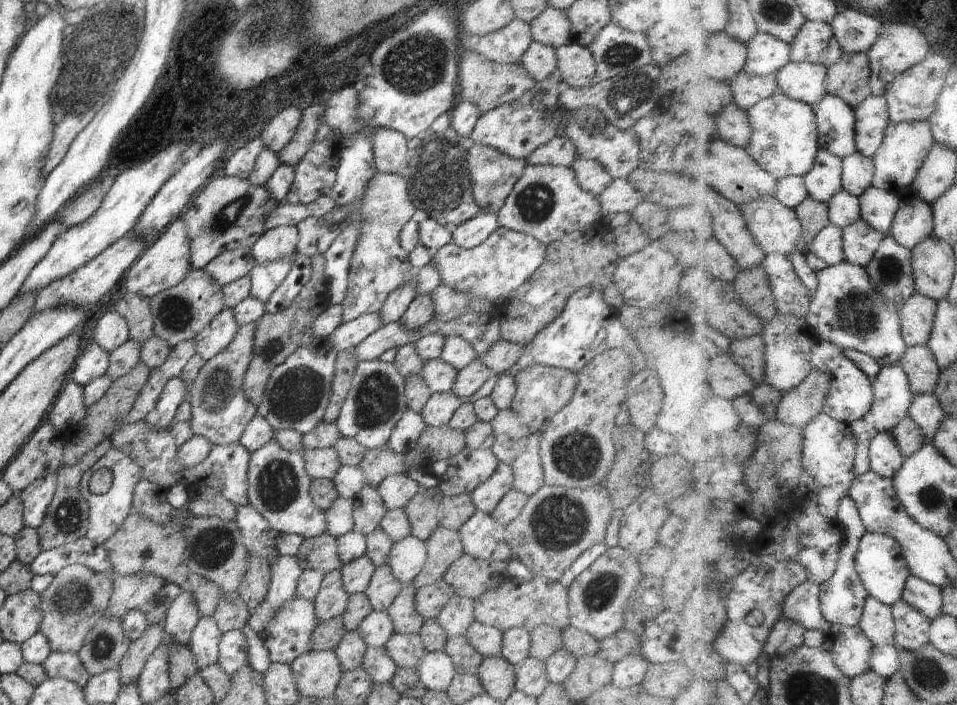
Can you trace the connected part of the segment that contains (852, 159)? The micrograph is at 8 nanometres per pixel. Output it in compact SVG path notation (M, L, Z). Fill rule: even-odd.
M859 150L844 159L845 173L843 185L857 197L865 195L875 184L877 164L873 158Z

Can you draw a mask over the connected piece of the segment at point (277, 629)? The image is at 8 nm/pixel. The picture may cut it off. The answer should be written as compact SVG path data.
M294 597L286 601L273 617L264 625L264 628L257 632L264 648L268 650L272 663L290 664L301 654L307 653L312 644L313 630L319 620L315 613L315 604L312 601Z

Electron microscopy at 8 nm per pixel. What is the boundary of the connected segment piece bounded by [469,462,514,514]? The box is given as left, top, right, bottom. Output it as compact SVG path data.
M499 462L496 472L486 482L479 484L473 491L469 494L471 496L472 502L478 511L482 511L490 514L502 500L502 497L513 488L514 473L511 465Z

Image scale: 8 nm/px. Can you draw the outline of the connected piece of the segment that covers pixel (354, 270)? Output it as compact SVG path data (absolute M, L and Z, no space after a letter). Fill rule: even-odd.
M377 172L367 183L359 212L362 215L349 270L349 287L342 301L343 320L351 321L362 315L379 313L388 295L414 277L409 253L399 243L402 227L417 208L412 203L407 176Z

